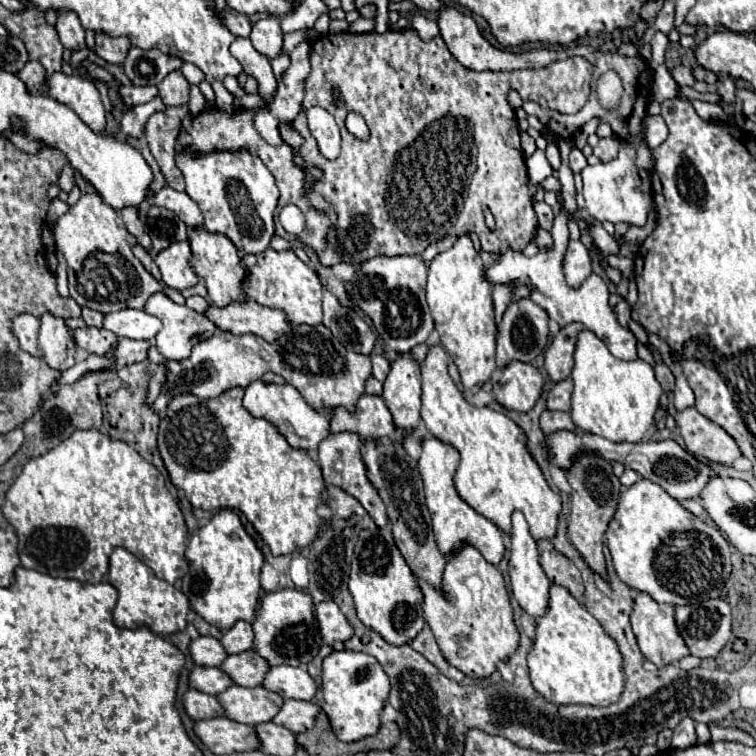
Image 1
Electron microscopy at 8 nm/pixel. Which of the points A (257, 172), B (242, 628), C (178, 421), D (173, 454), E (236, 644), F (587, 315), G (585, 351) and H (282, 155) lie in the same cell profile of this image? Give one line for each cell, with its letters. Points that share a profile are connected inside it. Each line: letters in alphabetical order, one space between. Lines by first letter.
A
B E
C D
F
G
H

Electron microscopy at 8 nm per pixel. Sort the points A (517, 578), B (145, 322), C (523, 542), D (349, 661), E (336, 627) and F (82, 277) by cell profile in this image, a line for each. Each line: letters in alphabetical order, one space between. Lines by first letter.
A C
B
D
E
F

